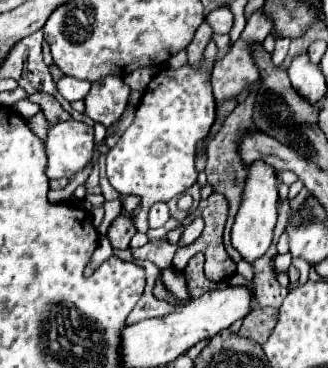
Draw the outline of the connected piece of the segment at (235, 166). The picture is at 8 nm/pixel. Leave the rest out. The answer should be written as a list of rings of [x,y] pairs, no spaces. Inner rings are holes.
[[[257,84],[251,88],[249,96],[245,98],[245,102],[241,102],[235,112],[223,122],[223,126],[219,128],[219,132],[213,136],[213,140],[209,142],[207,146],[207,168],[205,168],[205,174],[207,174],[207,180],[209,184],[213,186],[215,192],[221,192],[227,200],[229,200],[229,220],[227,220],[224,234],[223,243],[226,252],[232,258],[235,263],[238,263],[242,258],[239,252],[237,252],[231,246],[231,228],[233,226],[233,220],[237,216],[237,210],[239,210],[239,204],[241,204],[241,194],[243,194],[243,186],[245,186],[245,180],[249,176],[249,166],[241,160],[239,152],[237,152],[237,142],[243,134],[247,132],[257,132],[259,128],[253,124],[253,106],[255,106],[255,96],[257,96]]]

